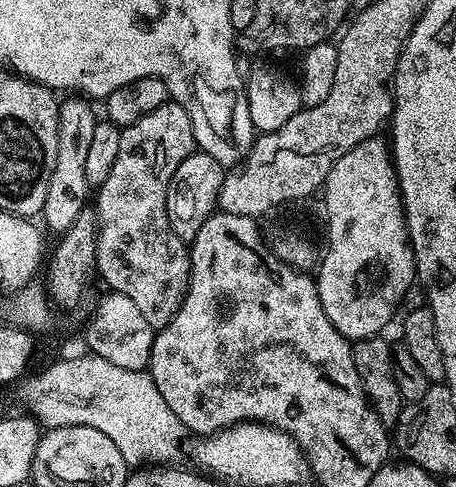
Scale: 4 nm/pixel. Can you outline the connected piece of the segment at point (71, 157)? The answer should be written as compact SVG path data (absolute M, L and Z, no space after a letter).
M70 96L58 108L58 147L56 148L56 168L52 168L52 180L48 180L48 196L44 196L44 208L40 218L55 232L72 228L72 220L88 205L92 187L84 176L84 163L88 157L88 147L92 141L92 132L96 115L89 101L82 96Z

